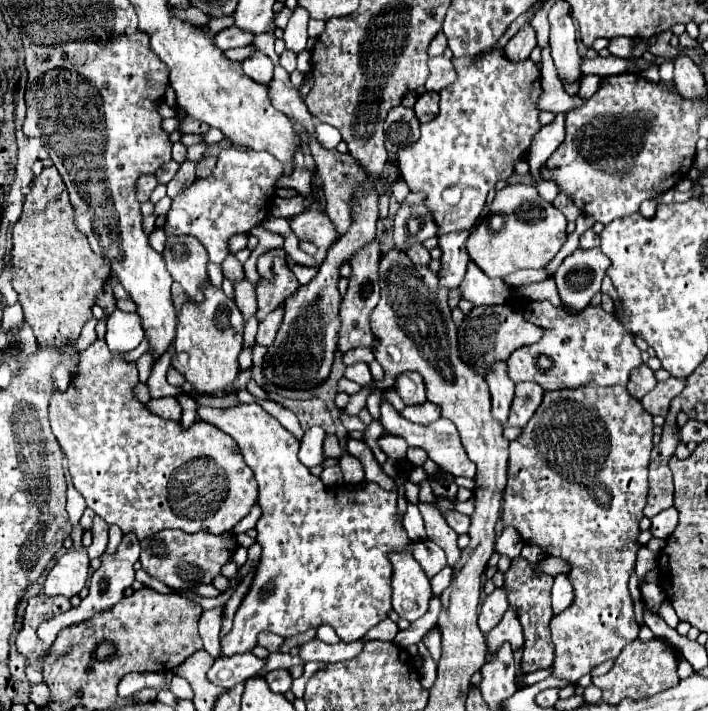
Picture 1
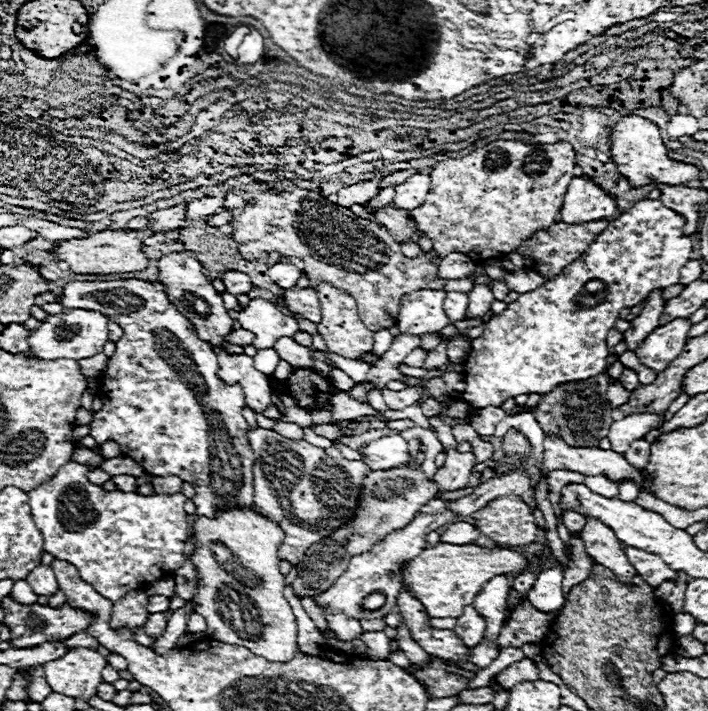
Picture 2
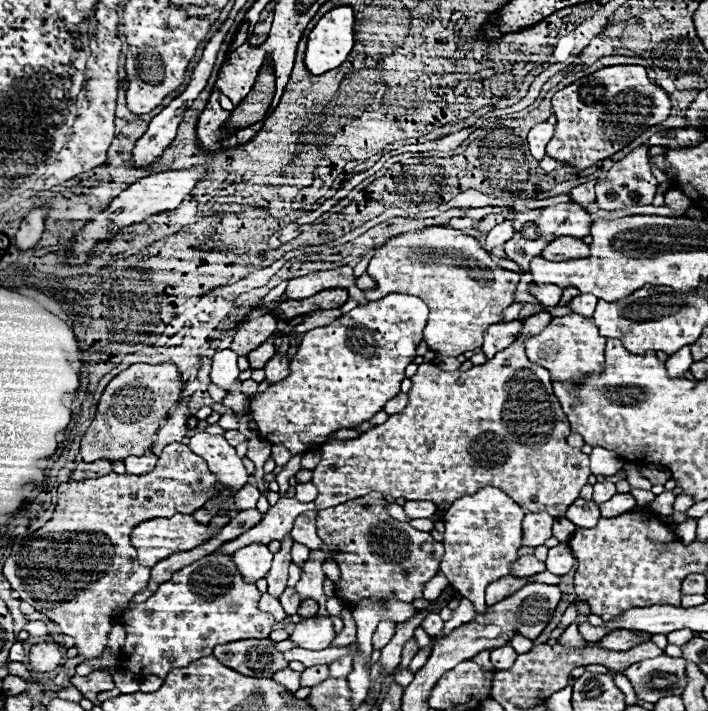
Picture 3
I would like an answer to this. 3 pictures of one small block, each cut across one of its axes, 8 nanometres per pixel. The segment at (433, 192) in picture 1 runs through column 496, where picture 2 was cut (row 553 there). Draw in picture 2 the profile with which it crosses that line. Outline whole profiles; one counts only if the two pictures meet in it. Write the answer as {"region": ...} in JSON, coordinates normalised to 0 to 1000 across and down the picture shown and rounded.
{"region":[[[93,650],[76,672],[56,681],[51,689],[40,692],[45,706],[45,731],[54,745],[62,751],[62,776],[73,779],[82,788],[105,793],[119,813],[130,821],[147,841],[164,847],[175,841],[184,830],[203,827],[218,816],[226,816],[260,793],[260,768],[268,754],[268,740],[263,734],[266,723],[260,720],[263,698],[249,695],[178,695],[178,692],[153,692],[144,684],[136,684],[124,675],[124,664],[133,661],[130,653]]]}

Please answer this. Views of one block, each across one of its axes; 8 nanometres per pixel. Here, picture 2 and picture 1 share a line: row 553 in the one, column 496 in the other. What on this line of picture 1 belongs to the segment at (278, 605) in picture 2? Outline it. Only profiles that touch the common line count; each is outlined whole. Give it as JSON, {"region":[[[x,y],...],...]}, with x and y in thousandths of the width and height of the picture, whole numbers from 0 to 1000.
{"region":[[[718,259],[701,270],[692,304],[664,329],[658,349],[664,363],[692,391],[712,391],[737,377],[768,377],[799,340],[799,307],[777,284],[763,278],[751,259]]]}

